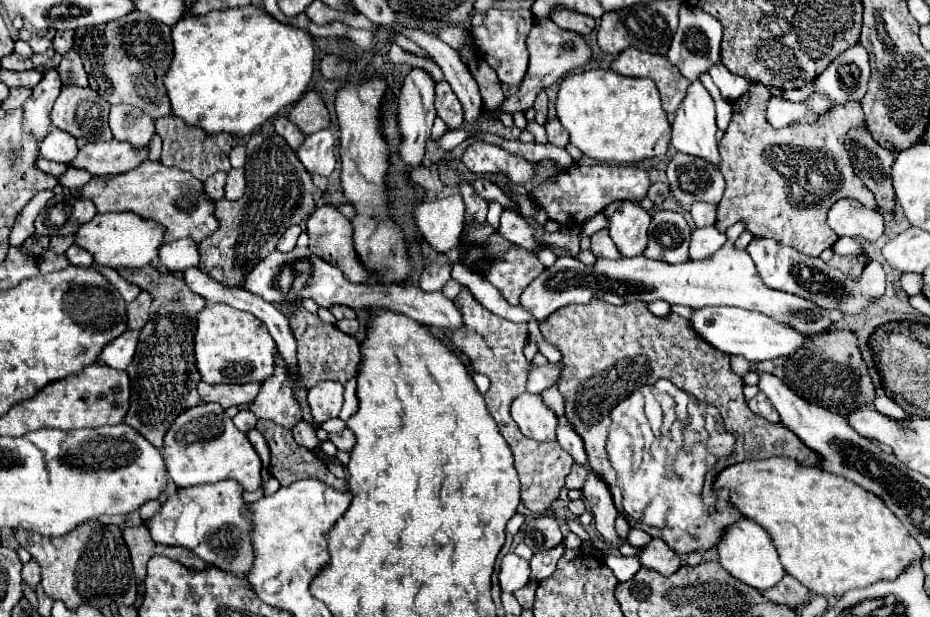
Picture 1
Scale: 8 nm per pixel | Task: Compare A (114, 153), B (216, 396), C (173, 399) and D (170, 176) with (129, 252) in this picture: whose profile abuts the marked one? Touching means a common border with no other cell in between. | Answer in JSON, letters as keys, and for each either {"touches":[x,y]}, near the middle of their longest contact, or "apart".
{"A":"apart","B":"apart","C":{"touches":[136,267]},"D":{"touches":[139,216]}}

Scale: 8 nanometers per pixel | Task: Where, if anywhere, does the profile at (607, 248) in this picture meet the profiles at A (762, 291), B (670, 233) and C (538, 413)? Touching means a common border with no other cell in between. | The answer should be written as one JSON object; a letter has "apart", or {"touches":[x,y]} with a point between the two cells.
{"A":{"touches":[608,258]},"B":"apart","C":"apart"}

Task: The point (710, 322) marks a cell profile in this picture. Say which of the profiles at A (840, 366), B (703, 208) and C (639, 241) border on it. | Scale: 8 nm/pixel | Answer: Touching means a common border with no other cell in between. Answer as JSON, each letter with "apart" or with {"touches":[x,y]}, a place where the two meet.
{"A":{"touches":[795,351]},"B":"apart","C":"apart"}

